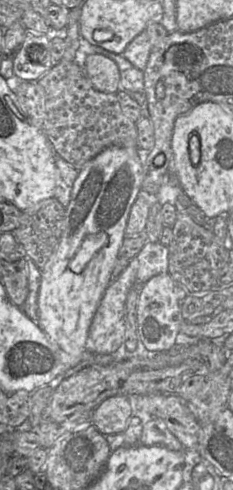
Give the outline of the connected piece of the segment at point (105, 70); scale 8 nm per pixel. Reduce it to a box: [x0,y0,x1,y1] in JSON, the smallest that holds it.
[85,54,120,93]

